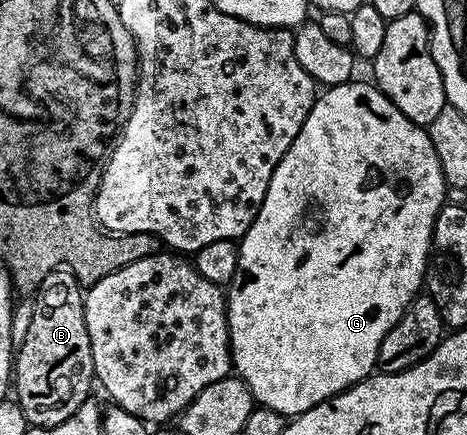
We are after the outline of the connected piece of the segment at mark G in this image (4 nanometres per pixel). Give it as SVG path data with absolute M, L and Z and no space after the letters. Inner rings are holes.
M375 83L334 84L325 87L317 95L314 106L298 130L298 138L290 142L290 150L278 162L266 190L266 198L246 234L238 241L240 267L236 277L226 288L228 302L228 341L232 347L232 366L235 375L246 382L257 405L278 410L286 418L301 416L316 404L326 402L330 397L354 387L377 367L376 359L382 338L394 330L402 314L414 297L421 295L425 287L424 273L428 270L428 253L432 251L432 231L441 208L446 203L444 188L446 181L438 154L428 137L427 127L415 124L390 98L381 94Z

